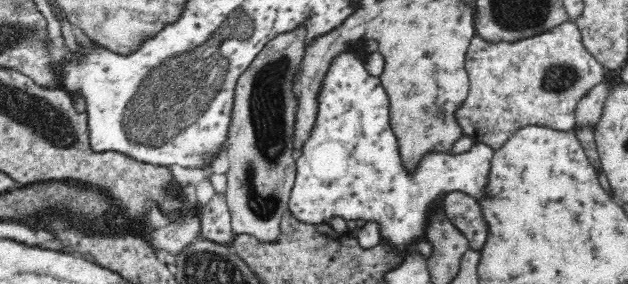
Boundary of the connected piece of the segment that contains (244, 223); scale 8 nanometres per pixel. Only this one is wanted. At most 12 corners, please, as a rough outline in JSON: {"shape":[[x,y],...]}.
{"shape":[[306,28],[238,78],[225,200],[236,235],[277,240],[295,184]]}

